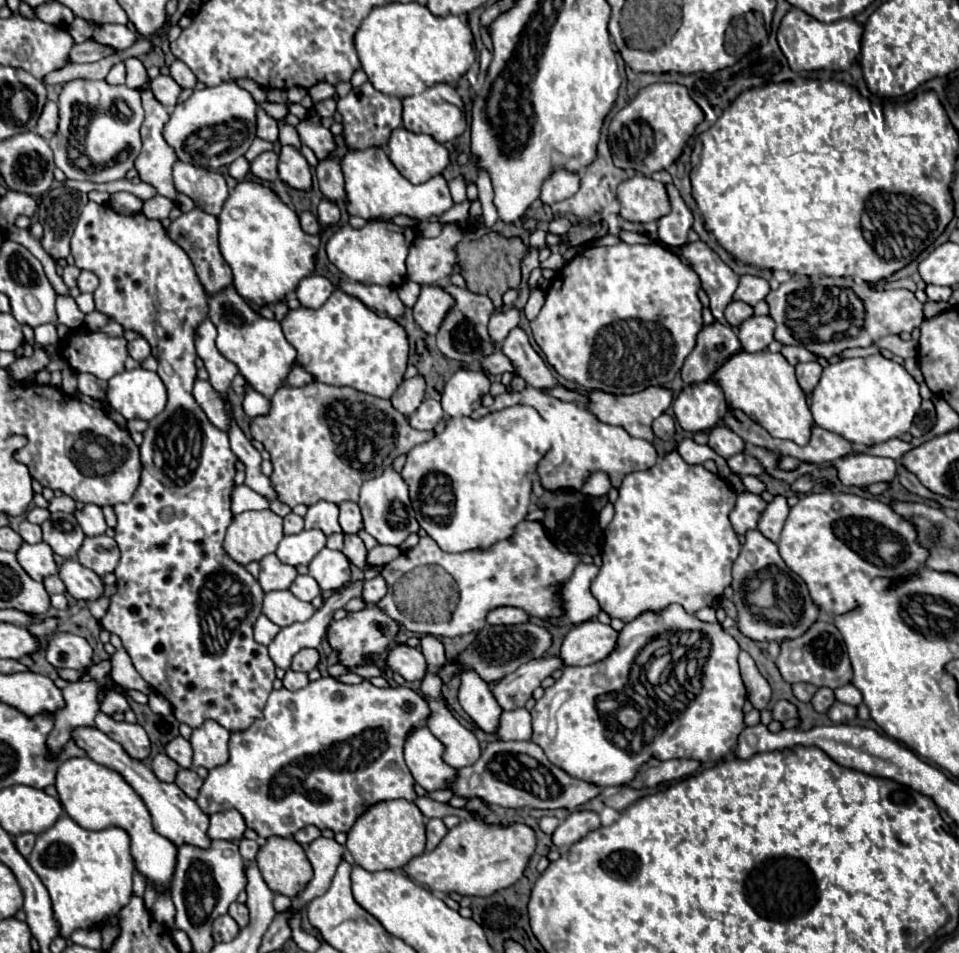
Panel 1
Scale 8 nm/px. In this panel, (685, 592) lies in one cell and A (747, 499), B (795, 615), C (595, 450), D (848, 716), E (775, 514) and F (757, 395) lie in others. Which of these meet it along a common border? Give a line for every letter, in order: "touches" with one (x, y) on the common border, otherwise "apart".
A: touches (729, 512)
B: touches (732, 565)
C: touches (636, 471)
D: apart
E: apart
F: apart

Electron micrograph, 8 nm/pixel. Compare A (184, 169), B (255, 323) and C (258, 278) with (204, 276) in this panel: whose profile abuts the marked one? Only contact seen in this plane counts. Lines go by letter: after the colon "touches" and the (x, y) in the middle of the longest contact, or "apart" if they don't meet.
A: touches (206, 211)
B: touches (219, 290)
C: touches (221, 252)

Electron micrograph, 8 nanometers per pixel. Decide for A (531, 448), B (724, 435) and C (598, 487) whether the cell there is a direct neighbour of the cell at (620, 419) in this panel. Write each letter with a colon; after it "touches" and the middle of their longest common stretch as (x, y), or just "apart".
A: apart
B: apart
C: apart

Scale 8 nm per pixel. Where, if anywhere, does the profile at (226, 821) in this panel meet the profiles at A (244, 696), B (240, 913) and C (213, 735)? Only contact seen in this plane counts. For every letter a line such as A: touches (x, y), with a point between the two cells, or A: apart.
A: apart
B: apart
C: apart

